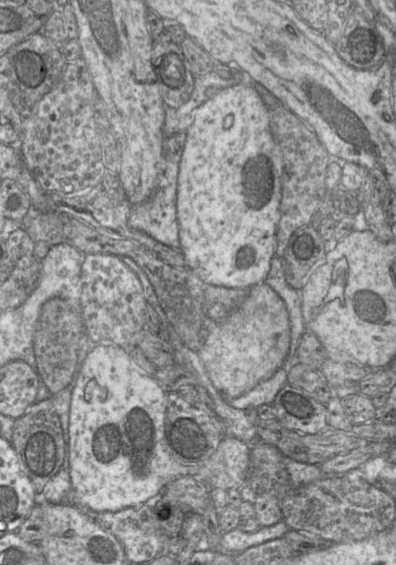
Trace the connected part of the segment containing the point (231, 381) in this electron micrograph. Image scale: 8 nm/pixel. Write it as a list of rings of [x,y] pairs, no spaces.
[[[267,284],[248,290],[242,304],[220,322],[198,351],[214,388],[229,398],[239,397],[280,369],[290,348],[290,321],[286,306]]]

